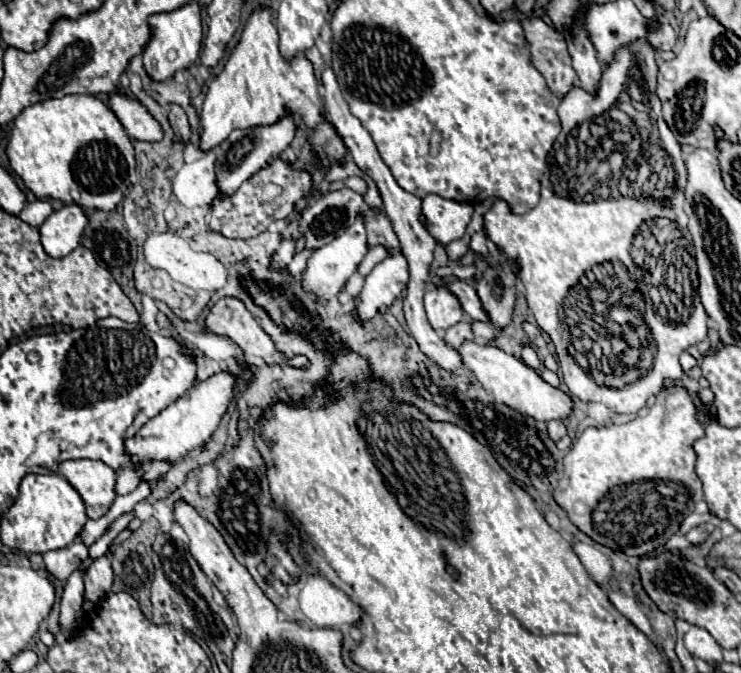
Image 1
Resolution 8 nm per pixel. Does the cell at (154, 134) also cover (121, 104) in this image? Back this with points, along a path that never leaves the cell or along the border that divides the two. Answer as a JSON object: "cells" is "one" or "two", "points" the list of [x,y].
{"cells":"one","points":[[151,127]]}

